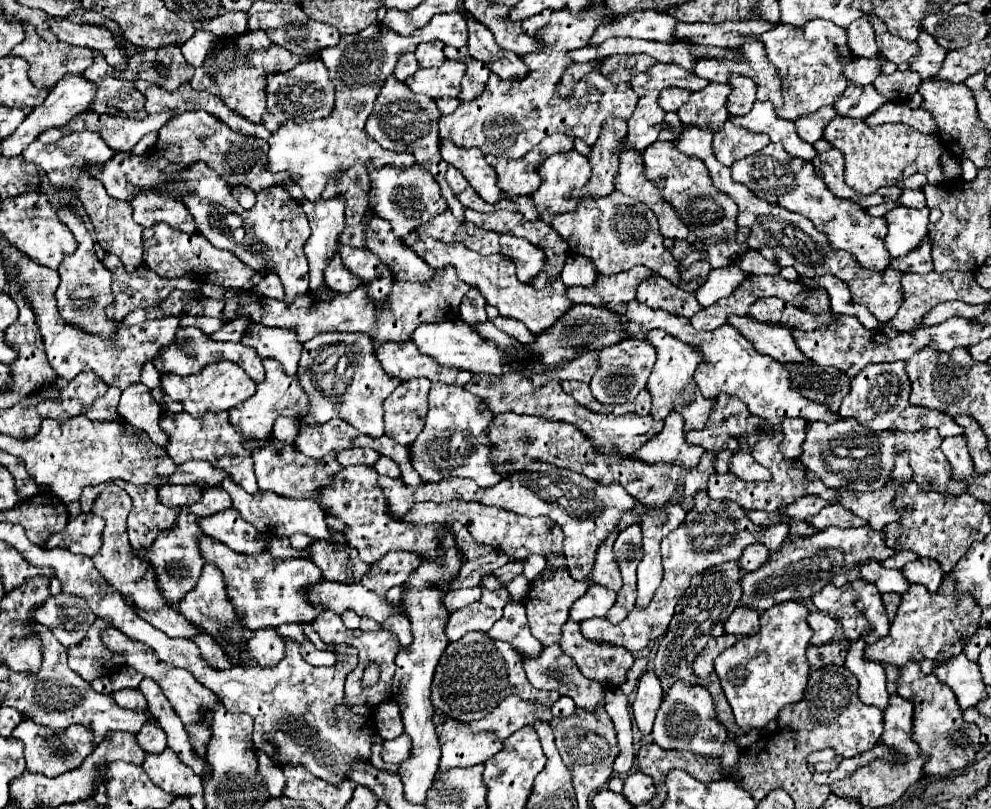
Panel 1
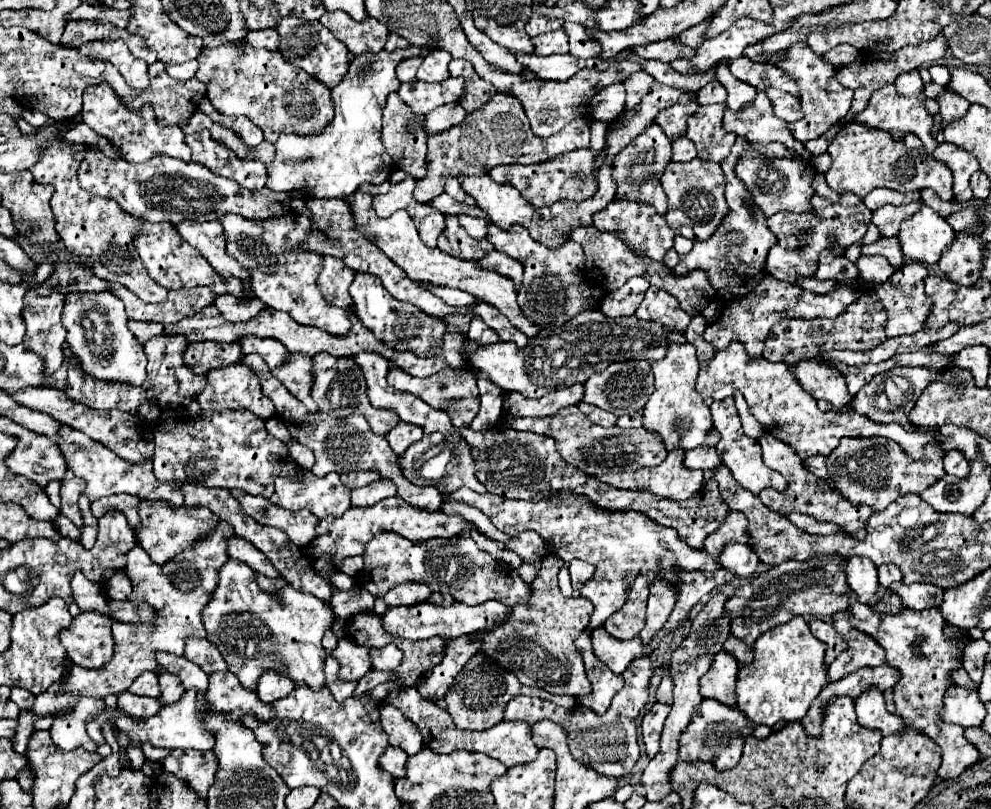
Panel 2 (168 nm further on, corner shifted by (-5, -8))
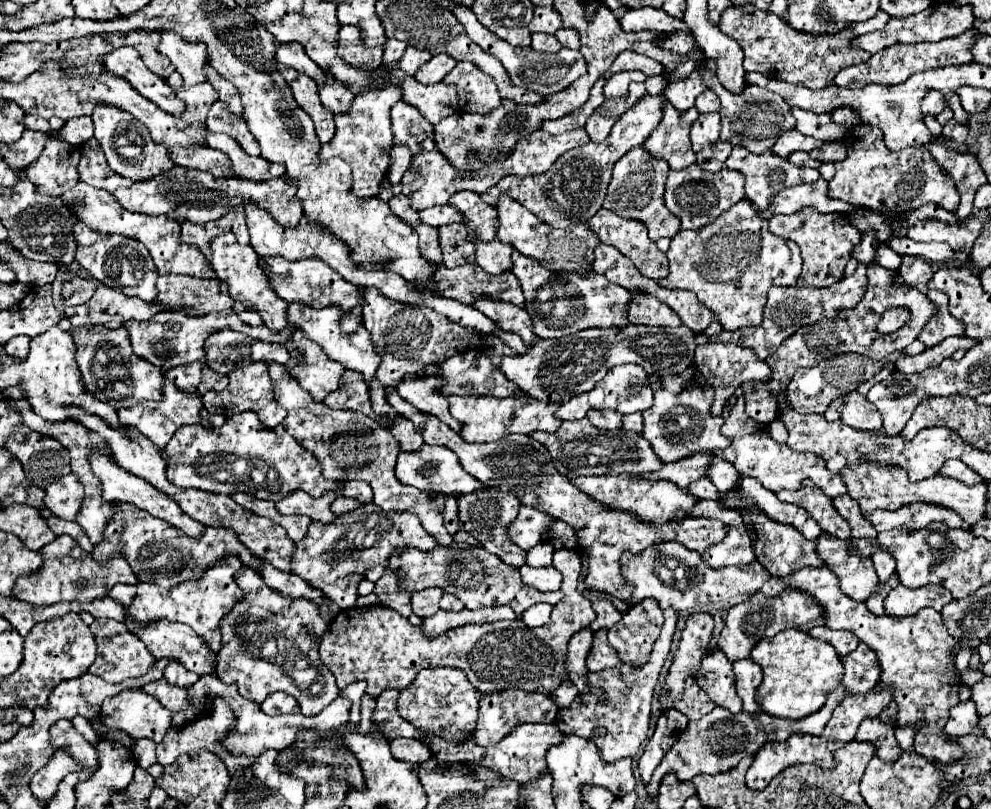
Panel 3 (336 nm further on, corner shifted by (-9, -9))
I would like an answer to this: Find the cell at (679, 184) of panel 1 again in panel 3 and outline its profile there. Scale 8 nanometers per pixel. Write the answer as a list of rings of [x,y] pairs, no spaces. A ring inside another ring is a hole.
[[[693,164],[681,172],[671,170],[665,182],[665,206],[681,220],[681,230],[701,230],[743,196],[743,176],[729,168],[723,168],[719,172],[705,172],[697,164]]]

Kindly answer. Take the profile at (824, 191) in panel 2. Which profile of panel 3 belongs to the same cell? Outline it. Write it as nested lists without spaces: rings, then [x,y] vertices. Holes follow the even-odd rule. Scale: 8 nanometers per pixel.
[[[819,178],[813,184],[801,184],[801,186],[781,190],[773,198],[773,206],[765,210],[763,218],[771,218],[773,214],[793,214],[805,206],[813,206],[821,212],[855,212],[857,210],[857,206],[851,206],[843,200],[829,198],[827,180]]]

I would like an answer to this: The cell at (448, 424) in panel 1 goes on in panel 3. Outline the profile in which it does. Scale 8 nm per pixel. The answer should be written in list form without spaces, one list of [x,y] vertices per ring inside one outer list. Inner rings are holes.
[[[423,444],[415,452],[399,452],[395,476],[399,478],[399,482],[409,484],[417,490],[423,490],[423,492],[431,490],[431,492],[441,492],[441,494],[447,494],[447,496],[471,494],[471,492],[477,492],[477,490],[483,488],[483,484],[477,478],[473,478],[469,472],[463,470],[457,454],[447,446]]]

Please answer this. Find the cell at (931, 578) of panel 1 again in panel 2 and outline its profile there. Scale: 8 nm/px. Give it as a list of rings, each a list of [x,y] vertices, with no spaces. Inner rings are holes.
[[[899,581],[899,583],[893,583],[889,587],[889,591],[899,595],[903,607],[913,609],[913,611],[923,611],[923,609],[929,609],[929,607],[939,607],[941,601],[943,601],[943,589],[935,587],[935,585],[929,585],[929,583],[905,585],[905,583]]]

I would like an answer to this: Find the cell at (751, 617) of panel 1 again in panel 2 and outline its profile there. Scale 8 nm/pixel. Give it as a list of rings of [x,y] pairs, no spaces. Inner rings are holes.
[[[729,637],[723,649],[725,653],[731,653],[739,661],[739,665],[749,665],[749,661],[753,661],[753,649],[735,637]]]

